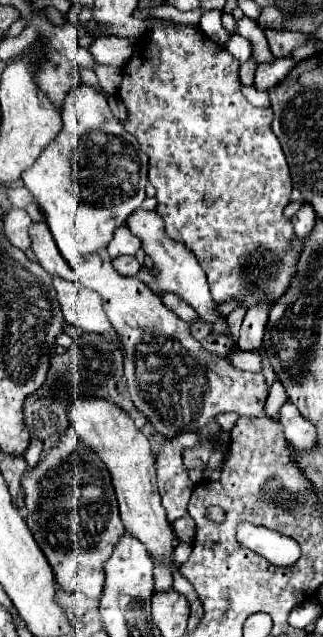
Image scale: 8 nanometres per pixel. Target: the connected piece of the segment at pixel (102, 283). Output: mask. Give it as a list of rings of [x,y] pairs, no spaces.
[[[35,222],[31,226],[31,248],[37,262],[49,274],[69,282],[79,282],[103,298],[103,310],[123,344],[123,370],[131,400],[163,438],[195,432],[221,412],[265,416],[269,386],[263,374],[235,370],[225,358],[203,350],[189,334],[189,324],[169,310],[161,296],[157,296],[139,278],[117,274],[111,266],[111,258],[101,258],[99,254],[89,255],[77,274],[57,250],[45,222]]]

